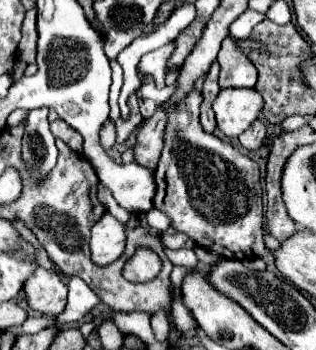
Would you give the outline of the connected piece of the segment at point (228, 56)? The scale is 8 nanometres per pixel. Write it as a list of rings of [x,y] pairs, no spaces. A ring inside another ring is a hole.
[[[228,35],[218,53],[220,65],[220,87],[254,87],[256,85],[256,67],[236,49],[232,35]]]

